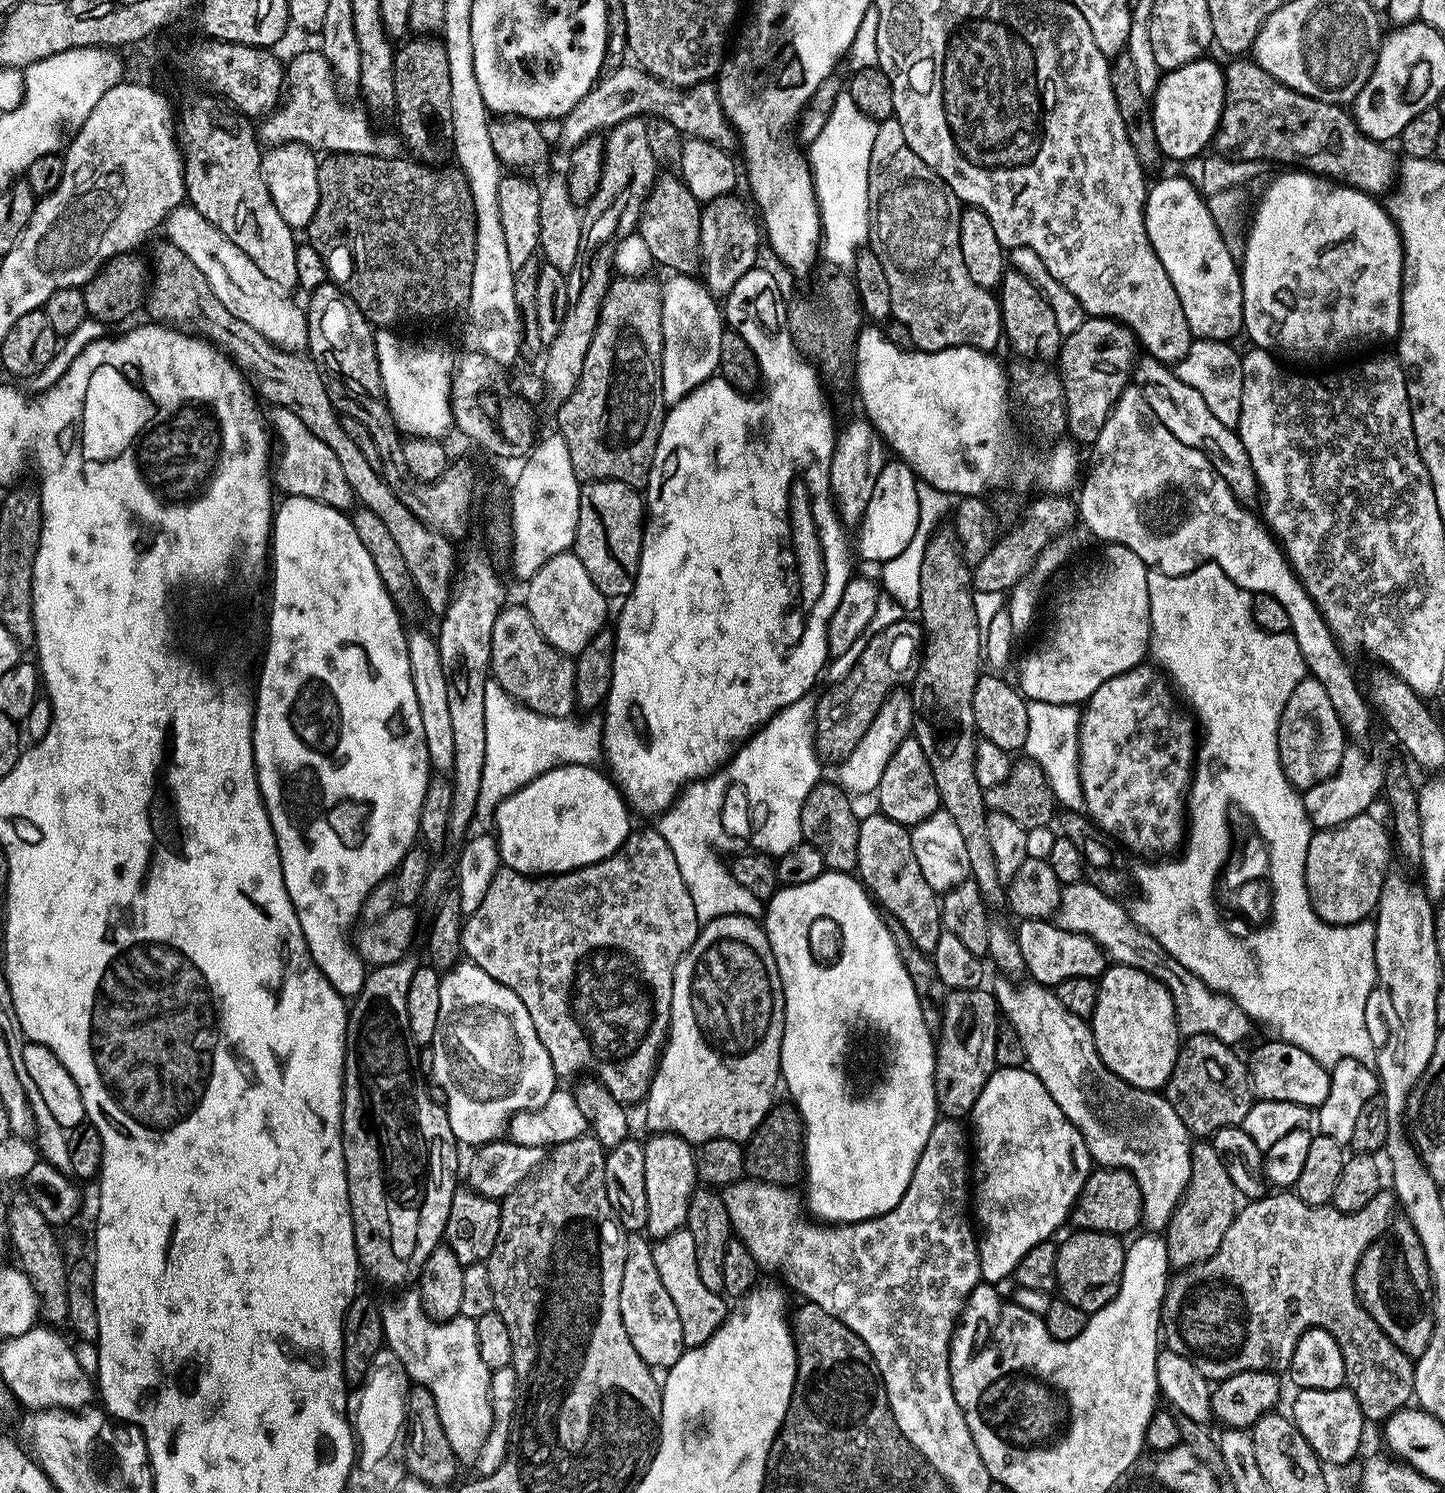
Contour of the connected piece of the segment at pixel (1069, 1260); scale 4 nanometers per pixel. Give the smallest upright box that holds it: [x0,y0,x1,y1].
[1056,1231,1126,1314]

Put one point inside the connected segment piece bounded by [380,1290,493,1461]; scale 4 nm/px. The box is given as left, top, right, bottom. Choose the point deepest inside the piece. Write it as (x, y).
(443, 1357)

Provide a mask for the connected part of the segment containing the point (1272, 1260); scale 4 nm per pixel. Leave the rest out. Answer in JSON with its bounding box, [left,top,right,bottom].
[1160,1190,1416,1422]

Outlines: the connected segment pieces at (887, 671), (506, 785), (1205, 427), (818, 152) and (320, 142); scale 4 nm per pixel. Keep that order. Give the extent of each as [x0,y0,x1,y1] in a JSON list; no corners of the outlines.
[[814,620,922,766],[476,682,604,821],[1131,354,1257,502],[806,94,877,270],[259,50,402,158]]

